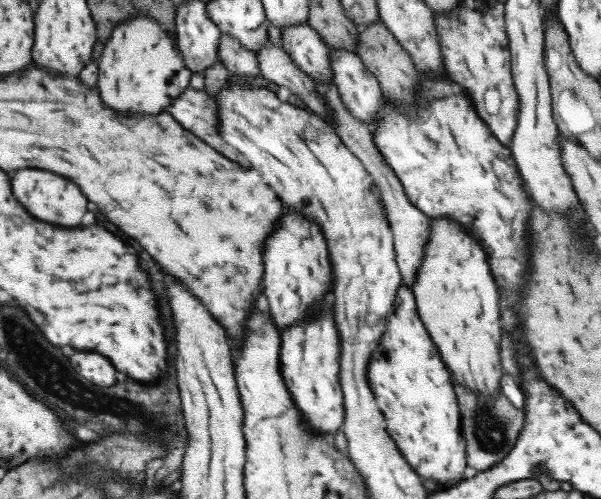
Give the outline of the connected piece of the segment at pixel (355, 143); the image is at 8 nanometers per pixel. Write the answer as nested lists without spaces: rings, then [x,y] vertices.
[[[313,80],[316,87],[319,88],[319,93],[325,99],[327,107],[331,107],[333,113],[332,121],[335,123],[334,127],[337,133],[342,137],[342,140],[350,147],[351,151],[363,162],[367,171],[372,175],[378,188],[382,201],[386,205],[387,215],[389,217],[389,224],[394,230],[395,249],[398,254],[398,264],[405,277],[405,285],[414,288],[415,280],[417,280],[417,272],[423,264],[425,258],[425,250],[427,250],[427,242],[431,238],[431,218],[423,213],[406,195],[404,185],[401,183],[399,176],[395,170],[387,163],[383,154],[379,151],[375,140],[374,132],[370,130],[367,123],[351,114],[351,110],[345,106],[343,96],[339,92],[339,87],[335,83],[328,83],[322,85],[318,81]]]

